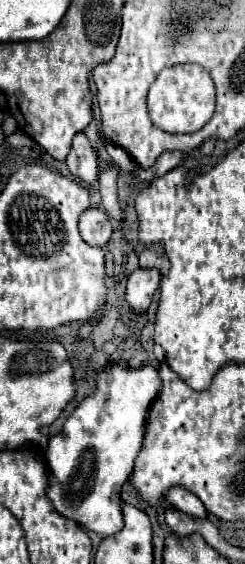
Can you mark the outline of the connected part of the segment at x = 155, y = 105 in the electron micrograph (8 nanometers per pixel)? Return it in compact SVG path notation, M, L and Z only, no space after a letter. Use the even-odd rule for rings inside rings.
M177 64L165 68L149 90L149 114L155 126L165 132L196 132L213 116L215 86L211 76L197 64Z

